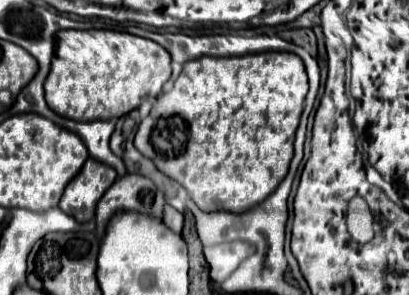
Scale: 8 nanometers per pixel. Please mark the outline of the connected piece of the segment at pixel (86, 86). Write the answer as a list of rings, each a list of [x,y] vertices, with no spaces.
[[[60,30],[52,70],[44,82],[48,106],[70,120],[126,116],[142,100],[160,94],[170,78],[170,54],[156,42],[116,30]]]

